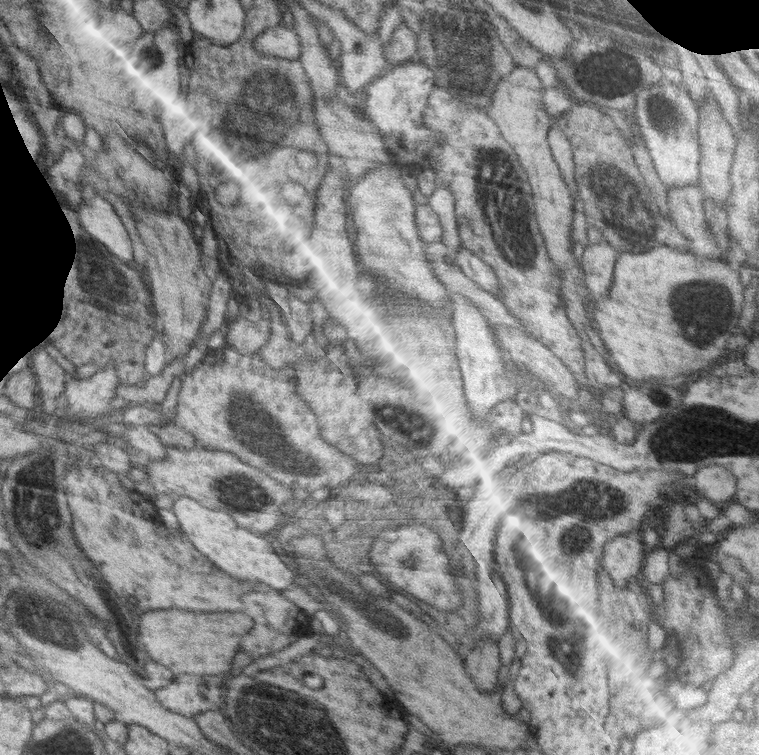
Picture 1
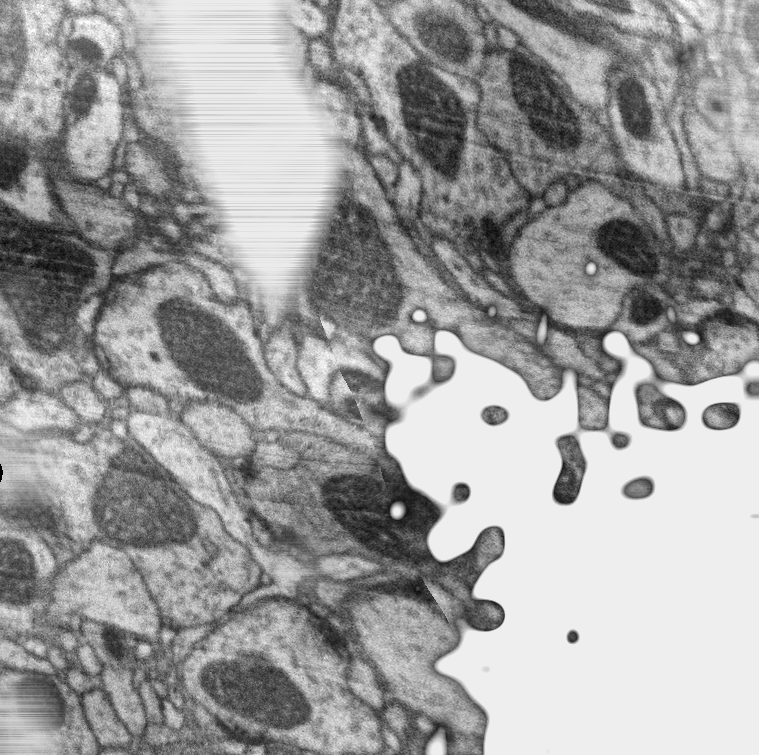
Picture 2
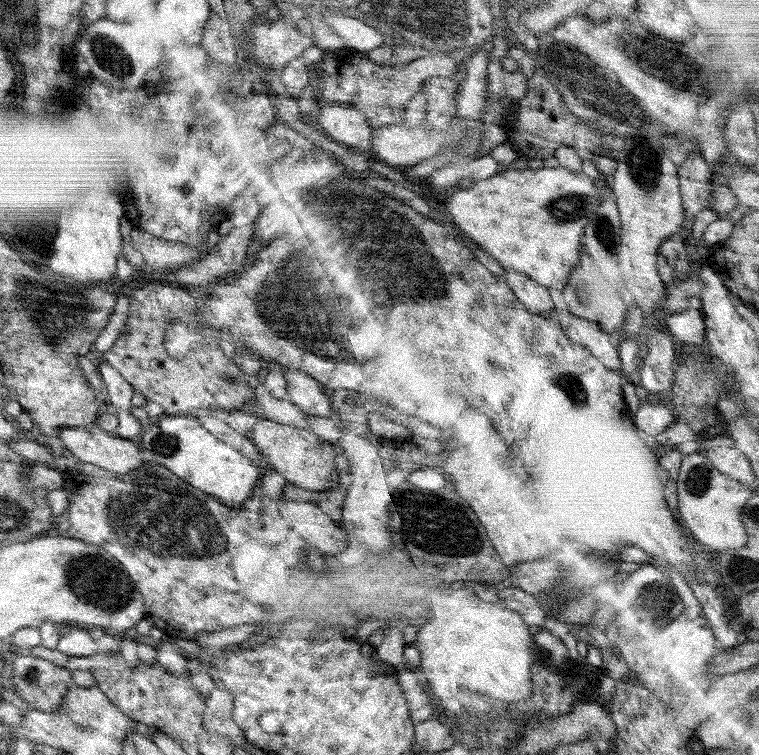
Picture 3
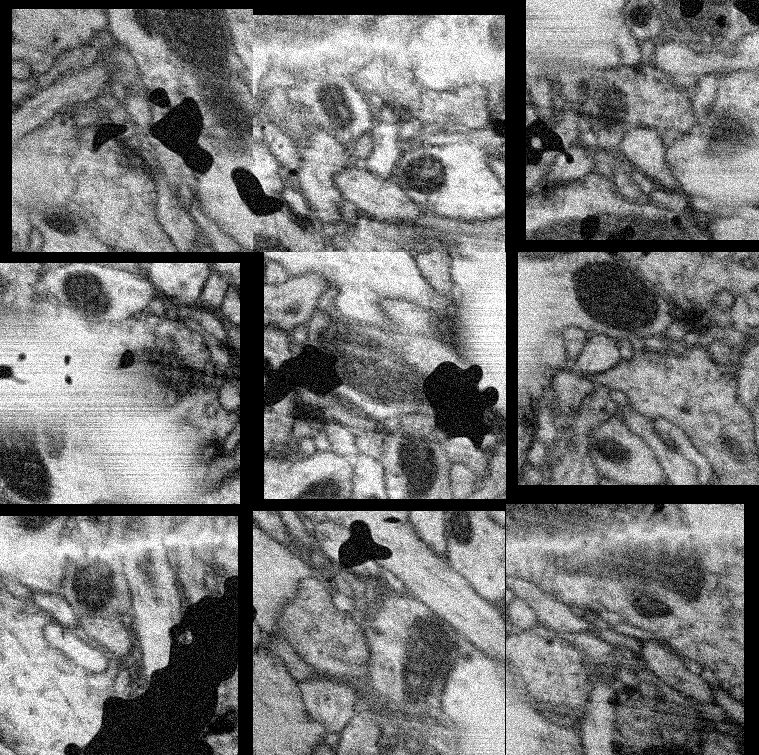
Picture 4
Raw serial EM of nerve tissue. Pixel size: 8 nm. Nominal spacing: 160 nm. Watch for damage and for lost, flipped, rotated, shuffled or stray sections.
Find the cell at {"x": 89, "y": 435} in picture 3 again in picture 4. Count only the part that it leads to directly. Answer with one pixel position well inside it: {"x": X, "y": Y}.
{"x": 383, "y": 200}

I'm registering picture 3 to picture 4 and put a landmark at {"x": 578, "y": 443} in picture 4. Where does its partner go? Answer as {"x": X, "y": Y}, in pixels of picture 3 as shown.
{"x": 52, "y": 722}

